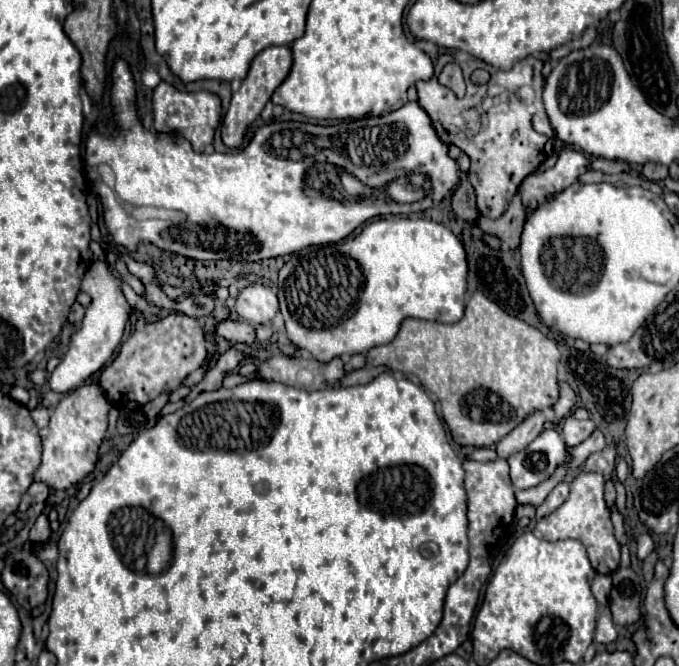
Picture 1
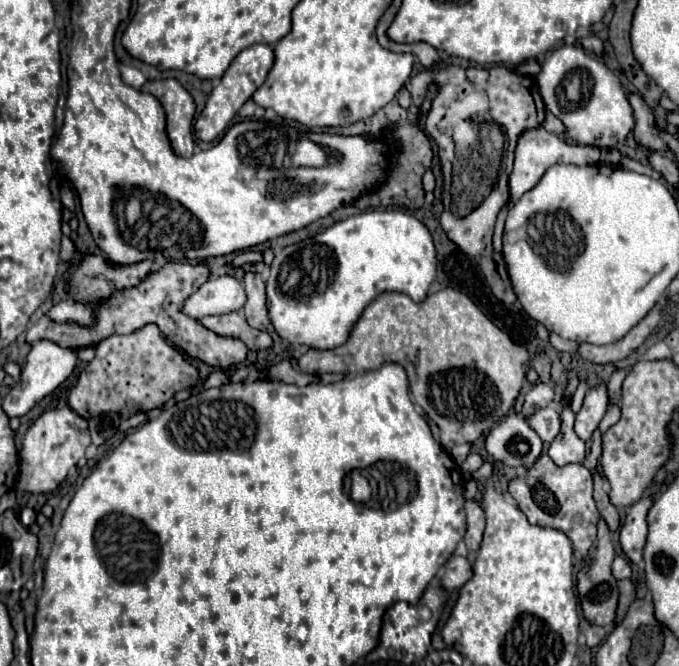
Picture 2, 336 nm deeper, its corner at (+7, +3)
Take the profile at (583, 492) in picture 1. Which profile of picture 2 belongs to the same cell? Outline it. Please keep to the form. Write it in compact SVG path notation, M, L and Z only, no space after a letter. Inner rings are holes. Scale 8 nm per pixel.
M543 454L525 476L515 478L509 484L509 492L517 500L521 512L527 516L531 524L565 532L573 542L575 560L577 562L587 560L589 550L595 542L599 512L591 496L593 492L591 472L583 464L567 464L559 468L547 454Z

